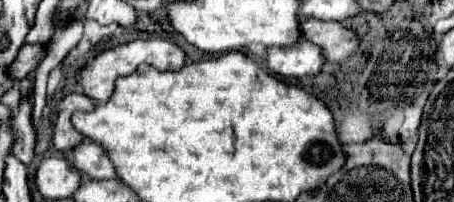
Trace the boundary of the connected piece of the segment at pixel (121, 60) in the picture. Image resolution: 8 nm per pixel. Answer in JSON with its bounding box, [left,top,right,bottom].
[78,39,186,103]

